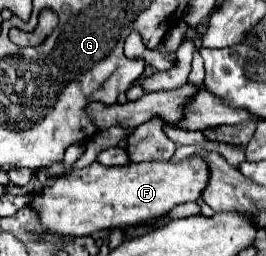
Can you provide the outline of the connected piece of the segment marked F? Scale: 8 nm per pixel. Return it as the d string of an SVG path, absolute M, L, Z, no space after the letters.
M186 158L178 164L172 162L142 162L142 164L128 164L128 166L104 166L100 162L92 162L86 168L74 170L64 176L56 176L52 186L30 192L28 208L38 216L42 230L48 234L56 234L60 238L78 238L78 236L92 236L104 228L124 228L124 226L138 226L148 220L156 220L170 212L176 204L194 202L200 198L204 186L208 182L208 168L200 158Z

